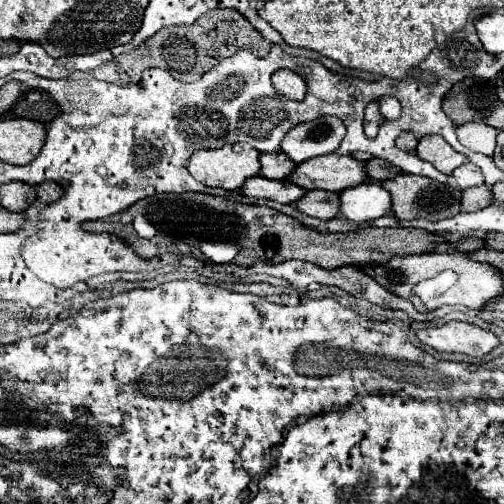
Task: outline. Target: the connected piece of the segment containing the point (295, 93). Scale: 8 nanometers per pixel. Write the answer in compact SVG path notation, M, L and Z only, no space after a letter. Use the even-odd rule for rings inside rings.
M279 69L277 73L273 73L273 85L279 93L283 93L295 101L303 99L307 93L307 85L305 85L303 77L295 75L295 71L289 71L289 69Z

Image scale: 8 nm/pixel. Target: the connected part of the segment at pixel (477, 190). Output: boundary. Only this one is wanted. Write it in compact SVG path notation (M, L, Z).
M487 185L469 187L461 195L461 207L463 207L463 211L479 211L479 209L491 205L491 203L493 203L491 189Z

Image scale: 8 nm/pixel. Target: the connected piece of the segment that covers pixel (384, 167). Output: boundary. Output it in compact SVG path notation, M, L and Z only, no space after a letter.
M369 159L365 163L365 173L375 179L375 181L383 181L383 179L389 179L389 177L395 177L397 173L401 173L397 167L393 167L391 163L387 163L385 159Z

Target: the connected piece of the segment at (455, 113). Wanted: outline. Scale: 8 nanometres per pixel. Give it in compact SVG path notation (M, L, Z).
M463 79L443 97L443 111L455 125L483 121L497 105L501 103L495 95L495 85L483 79Z

